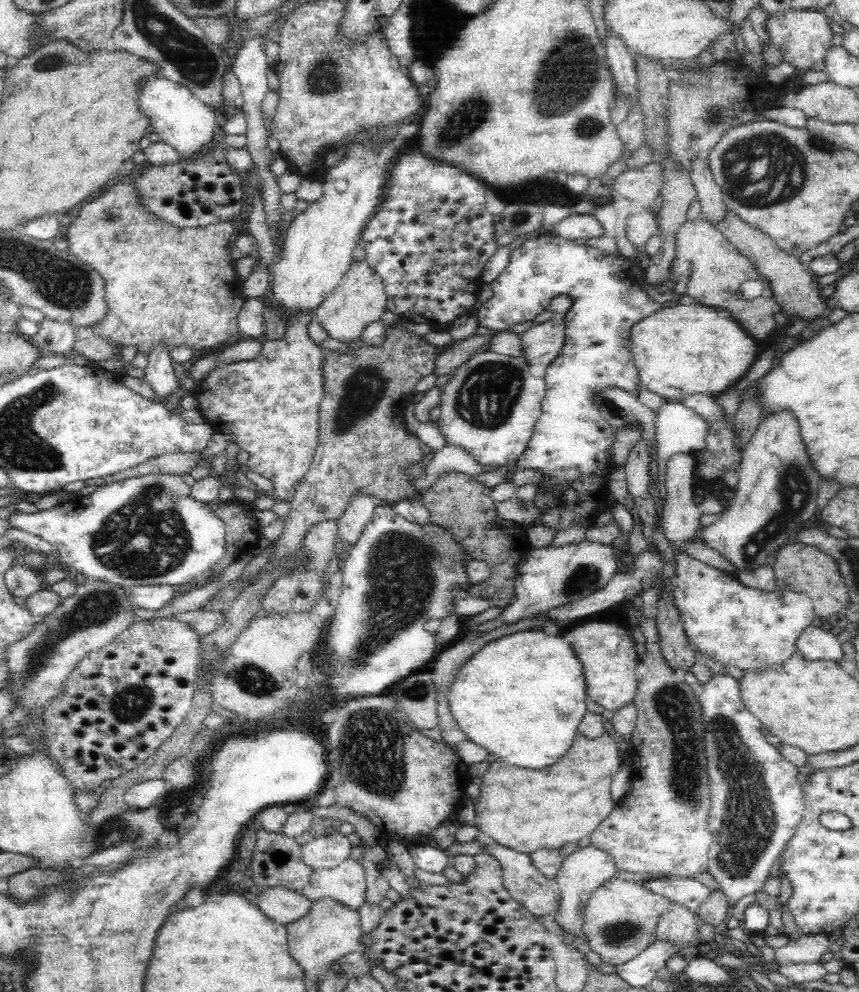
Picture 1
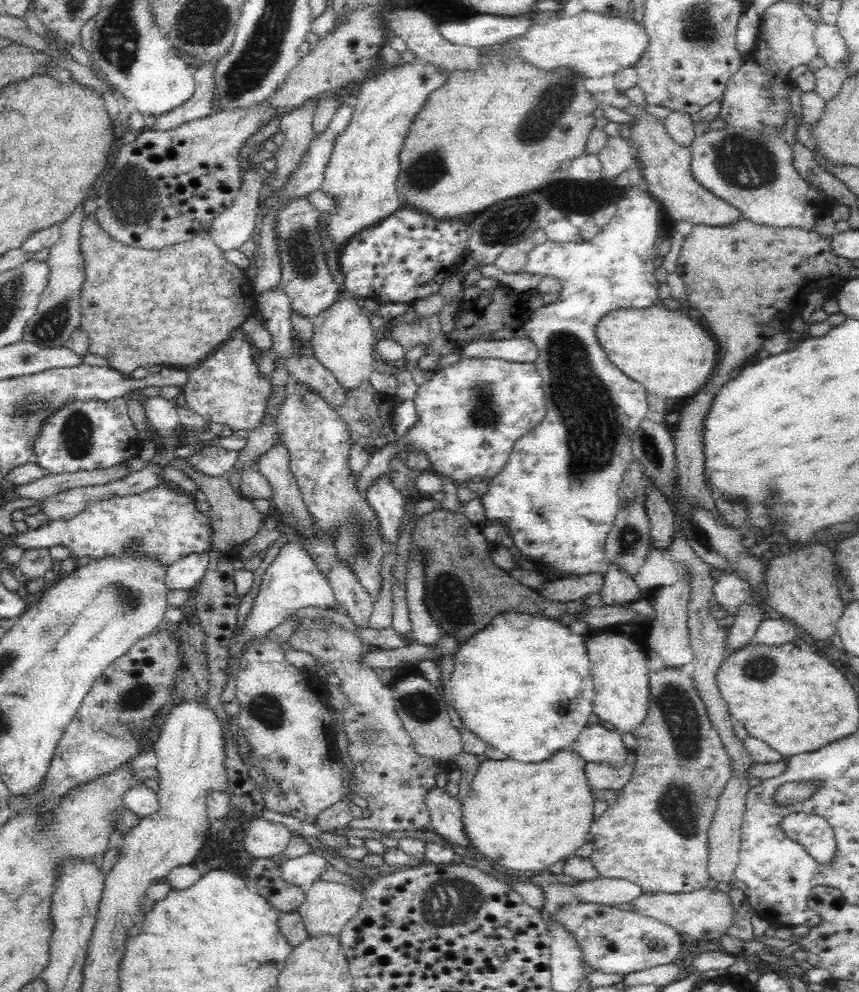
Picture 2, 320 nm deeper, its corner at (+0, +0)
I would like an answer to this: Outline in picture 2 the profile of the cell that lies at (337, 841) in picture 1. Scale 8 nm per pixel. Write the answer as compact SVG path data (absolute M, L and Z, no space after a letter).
M312 851L302 856L292 857L280 866L284 881L299 887L320 879L331 867L324 854Z

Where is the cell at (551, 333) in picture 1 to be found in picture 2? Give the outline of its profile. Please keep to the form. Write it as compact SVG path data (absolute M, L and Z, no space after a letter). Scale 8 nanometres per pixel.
M530 337L508 339L472 340L463 347L460 358L488 357L515 363L534 363L538 358L539 348Z

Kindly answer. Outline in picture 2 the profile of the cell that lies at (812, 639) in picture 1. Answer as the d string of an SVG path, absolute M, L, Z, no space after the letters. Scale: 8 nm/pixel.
M767 618L758 626L758 630L756 630L754 636L755 643L768 647L780 647L783 644L788 644L788 642L802 637L802 632L794 622L786 618Z

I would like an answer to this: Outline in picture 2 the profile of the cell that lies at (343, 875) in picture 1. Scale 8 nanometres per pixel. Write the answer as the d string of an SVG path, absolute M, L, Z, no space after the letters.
M324 879L315 880L310 889L305 892L305 901L297 908L304 921L307 935L320 933L339 936L342 928L348 920L356 916L360 904L364 902L365 887L358 887L359 881L344 882L329 881Z

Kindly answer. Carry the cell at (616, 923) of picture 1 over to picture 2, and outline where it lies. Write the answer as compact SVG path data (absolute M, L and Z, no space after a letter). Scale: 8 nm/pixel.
M706 887L702 890L682 894L646 894L642 892L638 898L630 901L630 912L667 924L685 935L689 940L712 940L717 942L726 934L726 928L731 923L734 910L728 893L723 893L723 887L714 889Z

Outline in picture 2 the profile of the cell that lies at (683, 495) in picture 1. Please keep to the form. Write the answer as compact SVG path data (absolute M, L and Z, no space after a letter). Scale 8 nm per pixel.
M680 565L678 572L679 577L674 584L658 587L656 598L652 602L653 608L656 609L656 618L646 643L650 654L656 653L664 659L664 668L688 669L694 658L689 645L687 627L687 604L692 592L692 573L684 565Z

